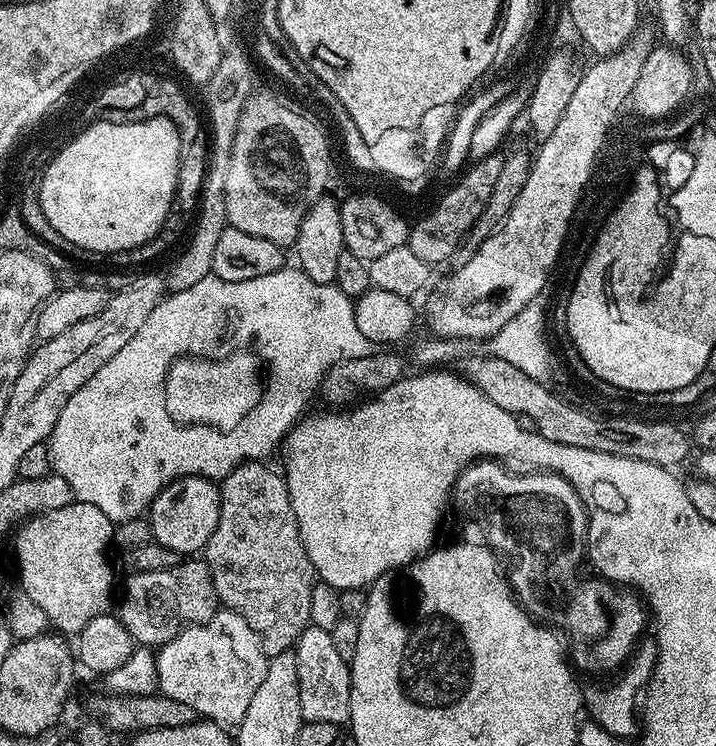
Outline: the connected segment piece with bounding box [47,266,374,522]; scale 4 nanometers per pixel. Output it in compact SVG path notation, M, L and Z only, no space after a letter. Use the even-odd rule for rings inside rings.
M285 266L277 270L274 274L262 274L258 278L250 278L246 282L226 282L222 278L209 275L202 278L202 282L197 282L194 286L180 291L173 291L171 294L165 295L158 306L154 306L154 310L150 310L150 318L146 318L146 322L142 322L138 334L134 334L134 338L130 338L130 342L126 342L126 346L122 346L122 350L118 350L118 354L114 354L114 358L110 358L110 362L106 362L106 366L102 366L102 370L98 370L98 374L94 374L94 378L90 378L90 382L86 382L86 386L79 388L70 398L70 402L66 402L66 406L60 414L58 414L58 422L54 426L50 439L47 441L48 454L52 457L52 472L55 475L66 478L66 482L70 482L70 490L73 497L81 504L89 504L90 506L98 506L98 510L102 510L102 514L106 514L106 518L110 518L114 522L129 520L135 516L144 516L148 509L152 507L152 500L163 490L167 484L174 482L183 476L201 476L207 480L221 481L225 480L231 472L240 464L249 462L264 462L269 458L268 455L272 451L277 451L278 446L283 445L284 437L287 436L290 429L295 426L296 421L305 415L308 403L312 400L312 395L317 395L320 383L324 381L324 375L332 369L335 364L341 361L353 360L354 358L366 358L373 355L374 346L370 342L370 338L365 338L358 330L358 322L354 322L354 300L353 297L342 294L342 290L338 290L335 284L319 284L314 282L306 273L300 271L296 266Z

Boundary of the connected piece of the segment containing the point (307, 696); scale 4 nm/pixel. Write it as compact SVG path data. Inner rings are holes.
M309 626L294 645L298 662L298 694L305 724L310 722L330 722L347 725L350 721L350 690L352 689L352 669L341 659L334 646L330 632Z

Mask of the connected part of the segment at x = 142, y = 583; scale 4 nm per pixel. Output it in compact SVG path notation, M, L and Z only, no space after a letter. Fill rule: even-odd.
M184 558L173 568L133 572L127 577L124 593L119 593L118 615L140 646L159 646L179 634L189 624L205 624L218 611L214 582L207 564L200 558Z

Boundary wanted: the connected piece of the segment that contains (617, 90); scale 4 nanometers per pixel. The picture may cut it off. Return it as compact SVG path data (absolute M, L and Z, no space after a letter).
M641 34L633 35L624 47L613 52L611 56L593 59L588 69L579 73L580 81L570 102L562 113L558 126L554 126L554 134L550 138L539 141L534 154L534 163L529 170L529 177L517 200L505 214L495 232L490 233L484 242L478 246L476 253L469 261L453 267L453 272L437 286L427 293L428 296L428 324L437 337L446 339L470 339L475 336L485 336L495 332L500 324L504 324L509 316L518 314L527 304L537 299L548 280L548 271L552 263L560 256L560 247L564 244L564 235L568 232L568 223L576 212L576 203L581 203L585 195L590 166L597 162L601 155L600 147L608 136L608 127L616 120L620 107L629 103L634 86L638 82L638 74L642 70L642 62L646 62L654 44Z

